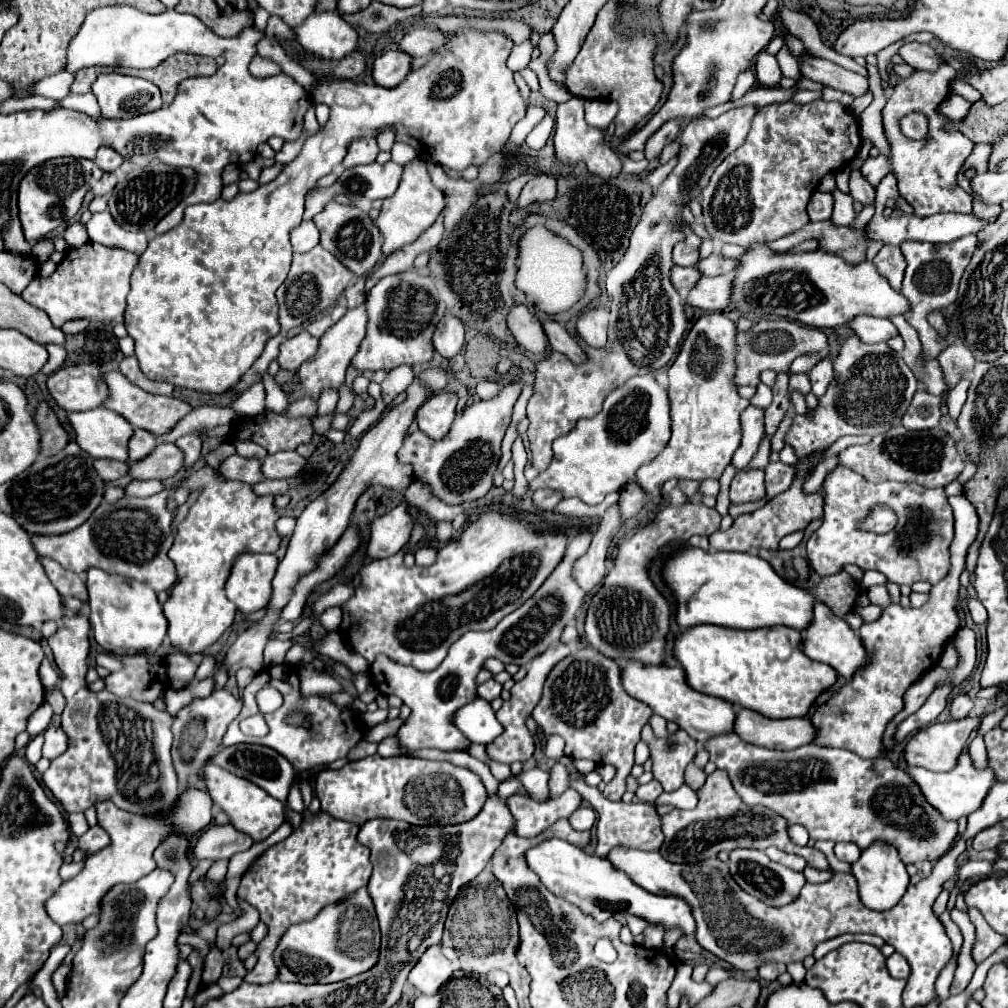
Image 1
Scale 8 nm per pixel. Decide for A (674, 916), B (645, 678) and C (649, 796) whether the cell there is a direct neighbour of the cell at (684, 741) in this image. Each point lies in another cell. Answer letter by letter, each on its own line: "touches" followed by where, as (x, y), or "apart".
A: apart
B: touches (690, 736)
C: touches (660, 783)

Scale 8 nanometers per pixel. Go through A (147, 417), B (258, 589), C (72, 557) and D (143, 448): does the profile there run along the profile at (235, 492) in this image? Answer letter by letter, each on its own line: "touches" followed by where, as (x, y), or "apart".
A: apart
B: touches (230, 571)
C: touches (173, 563)
D: apart

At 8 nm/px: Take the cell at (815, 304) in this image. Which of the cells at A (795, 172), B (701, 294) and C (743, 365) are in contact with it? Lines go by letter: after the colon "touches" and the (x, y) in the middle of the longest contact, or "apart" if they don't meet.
A: touches (757, 244)
B: touches (732, 289)
C: touches (792, 320)

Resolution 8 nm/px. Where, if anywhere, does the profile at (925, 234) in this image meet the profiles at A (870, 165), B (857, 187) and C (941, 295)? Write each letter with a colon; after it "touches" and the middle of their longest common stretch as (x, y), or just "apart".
A: touches (882, 178)
B: touches (875, 196)
C: touches (939, 242)

